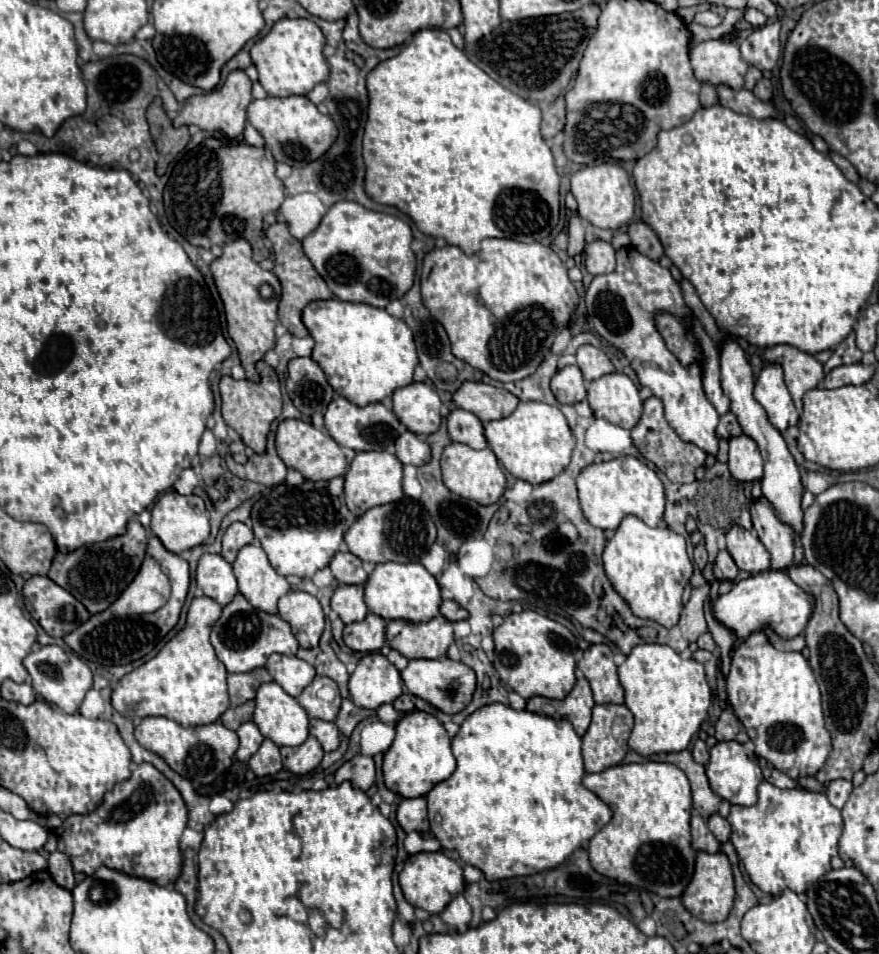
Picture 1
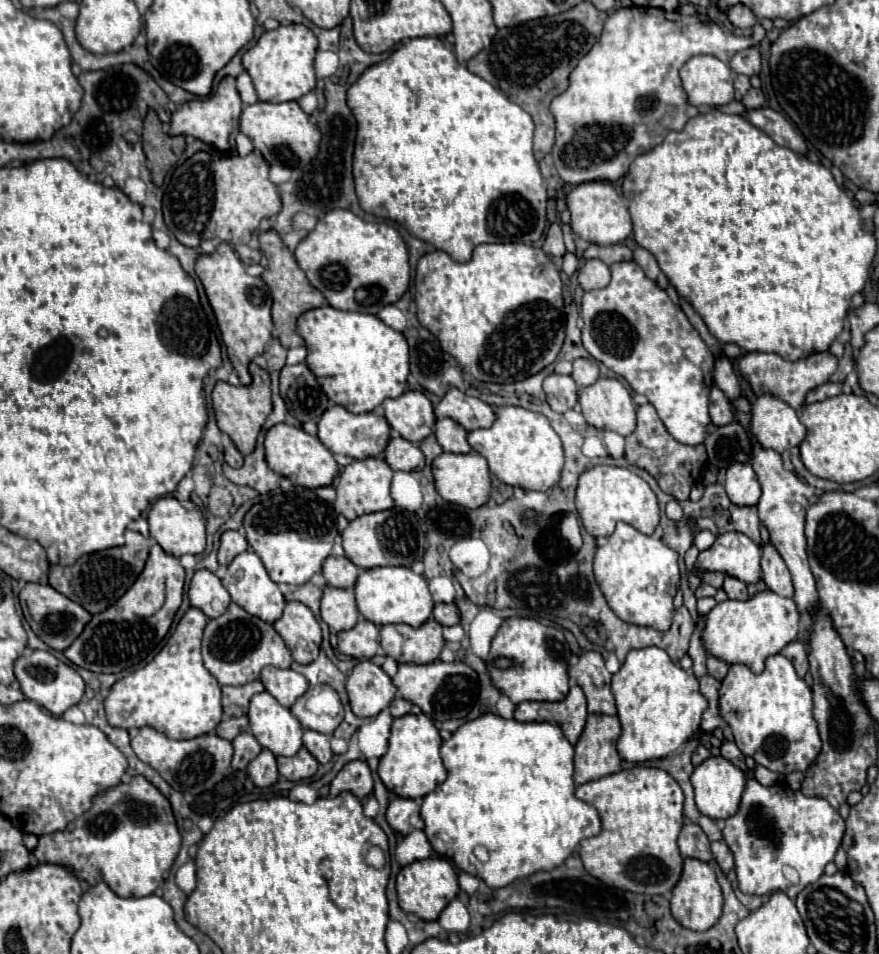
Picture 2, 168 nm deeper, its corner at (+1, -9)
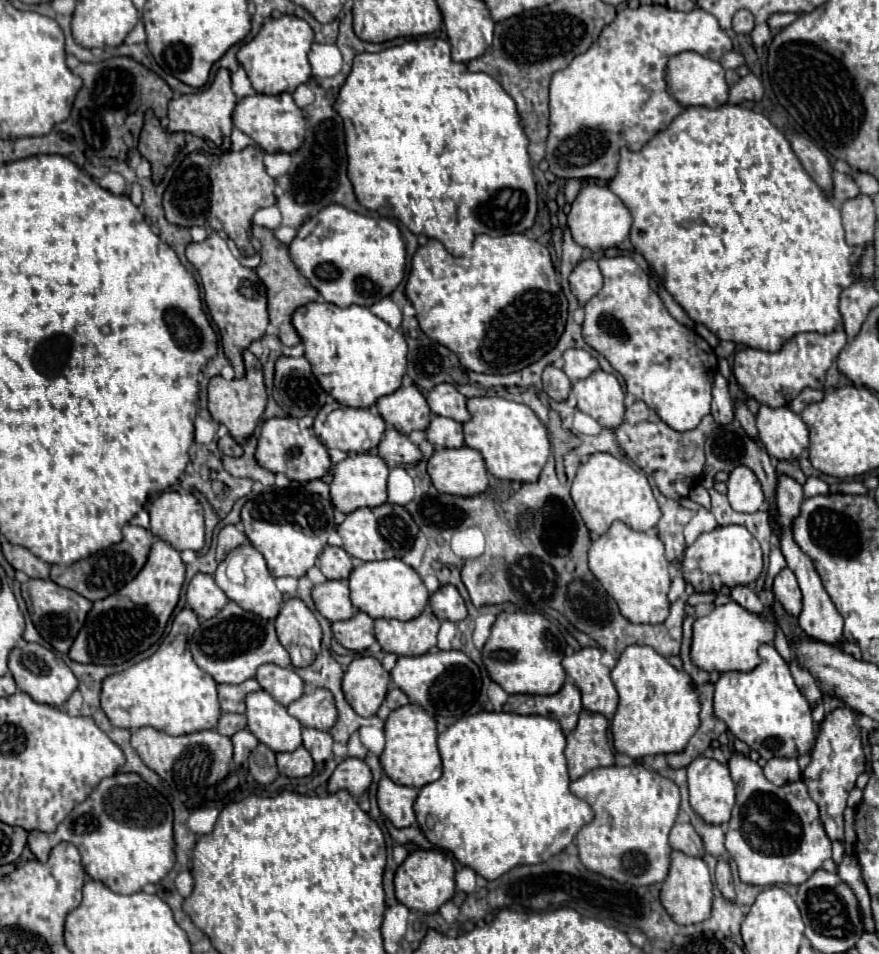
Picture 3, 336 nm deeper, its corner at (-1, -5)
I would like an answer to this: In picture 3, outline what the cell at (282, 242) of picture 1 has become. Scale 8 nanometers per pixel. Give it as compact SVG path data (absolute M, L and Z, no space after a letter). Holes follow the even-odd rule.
M254 225L252 227L252 235L260 241L262 249L260 249L260 255L262 255L262 263L256 267L256 273L258 277L262 279L262 283L266 285L266 295L268 295L268 313L270 313L270 323L276 325L280 329L278 333L278 339L286 345L286 347L294 347L300 343L300 337L296 333L296 329L292 327L292 313L296 307L300 305L306 305L310 301L316 301L318 297L318 291L306 281L306 277L300 275L300 271L296 269L296 265L292 263L290 255L288 255L288 247L282 245L274 233L266 227L260 227L260 225Z

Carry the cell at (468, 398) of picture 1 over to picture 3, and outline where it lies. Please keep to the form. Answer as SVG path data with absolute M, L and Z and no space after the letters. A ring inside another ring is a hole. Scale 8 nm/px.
M438 383L430 389L426 395L428 407L434 415L450 417L458 423L466 423L470 419L470 413L466 409L466 397L456 391L454 385L450 383Z

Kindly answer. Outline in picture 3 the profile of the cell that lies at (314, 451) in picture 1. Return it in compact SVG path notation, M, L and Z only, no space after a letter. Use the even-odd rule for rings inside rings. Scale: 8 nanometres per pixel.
M272 417L262 423L254 457L264 469L272 473L284 473L288 479L300 483L322 479L322 475L332 467L328 449L318 441L318 437L310 429L300 429L298 421L290 417Z

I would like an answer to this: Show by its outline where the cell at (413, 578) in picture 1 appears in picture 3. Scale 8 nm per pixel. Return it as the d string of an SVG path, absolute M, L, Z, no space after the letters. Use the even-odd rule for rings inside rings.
M384 559L384 561L370 561L354 567L348 577L350 599L358 611L368 613L372 619L398 619L410 621L422 613L426 607L430 593L426 591L420 575L406 565L402 559Z

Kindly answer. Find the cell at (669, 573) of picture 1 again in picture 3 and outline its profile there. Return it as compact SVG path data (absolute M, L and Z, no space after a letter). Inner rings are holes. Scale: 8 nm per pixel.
M614 521L610 529L592 541L588 549L588 567L602 583L606 593L616 599L622 615L632 623L662 623L668 617L670 573L664 557L664 545L656 533L640 533Z

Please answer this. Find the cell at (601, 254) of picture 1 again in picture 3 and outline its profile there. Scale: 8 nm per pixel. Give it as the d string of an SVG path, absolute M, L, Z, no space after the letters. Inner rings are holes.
M594 259L580 261L576 269L570 273L568 281L570 281L570 289L574 297L578 299L580 307L584 307L586 301L602 289L602 273L598 269L598 263Z

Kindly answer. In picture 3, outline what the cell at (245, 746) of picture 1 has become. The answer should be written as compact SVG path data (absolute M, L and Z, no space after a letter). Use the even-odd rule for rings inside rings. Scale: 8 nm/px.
M248 729L234 733L230 739L234 743L234 765L240 767L242 763L246 763L248 755L258 747L258 739Z

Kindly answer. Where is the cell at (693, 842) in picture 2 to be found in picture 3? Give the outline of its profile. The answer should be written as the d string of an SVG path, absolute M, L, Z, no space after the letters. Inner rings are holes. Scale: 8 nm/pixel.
M676 823L670 831L668 843L672 849L682 851L686 855L694 855L694 857L702 855L702 849L704 849L700 837L696 835L696 831L690 823Z

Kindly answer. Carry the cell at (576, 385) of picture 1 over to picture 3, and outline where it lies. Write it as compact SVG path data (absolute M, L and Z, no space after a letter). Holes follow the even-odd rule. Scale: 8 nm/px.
M548 365L542 373L542 383L544 383L544 391L554 399L554 401L566 401L570 389L572 389L572 381L566 377L566 373L554 365Z

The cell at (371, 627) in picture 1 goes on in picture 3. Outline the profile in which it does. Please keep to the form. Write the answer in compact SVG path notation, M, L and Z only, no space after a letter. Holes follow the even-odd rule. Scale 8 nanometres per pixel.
M356 613L348 621L336 621L332 623L332 633L336 641L356 653L366 651L374 641L374 619L366 613Z

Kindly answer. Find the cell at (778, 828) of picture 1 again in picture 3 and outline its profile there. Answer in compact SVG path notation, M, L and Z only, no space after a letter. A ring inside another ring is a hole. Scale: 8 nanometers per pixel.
M734 753L730 757L728 769L736 785L736 805L726 831L726 849L738 865L740 879L752 885L778 885L778 883L800 885L814 871L818 871L822 863L832 855L832 843L822 829L822 821L818 817L818 805L808 797L806 785L802 781L796 781L778 787L764 777L762 767L756 761L750 761L740 753Z

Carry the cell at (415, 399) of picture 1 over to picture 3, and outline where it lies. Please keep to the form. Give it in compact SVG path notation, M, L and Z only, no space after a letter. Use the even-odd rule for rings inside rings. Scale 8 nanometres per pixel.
M414 385L400 387L398 391L380 397L376 401L376 409L388 425L404 435L414 429L424 431L430 423L430 407Z

